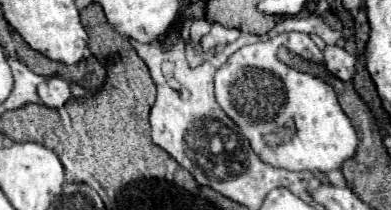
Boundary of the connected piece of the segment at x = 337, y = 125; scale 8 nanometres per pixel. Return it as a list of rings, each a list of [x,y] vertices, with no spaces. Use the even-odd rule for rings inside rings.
[[[287,33],[277,35],[275,39],[245,45],[233,53],[229,61],[215,73],[217,103],[239,125],[253,151],[265,163],[289,171],[329,173],[339,169],[345,159],[353,157],[357,147],[357,133],[349,117],[339,107],[333,87],[323,79],[289,69],[277,59],[279,47],[287,47],[291,53],[297,53],[305,61],[323,63],[321,49],[307,33]],[[281,127],[295,129],[293,139],[285,145],[267,147],[263,137]]]

